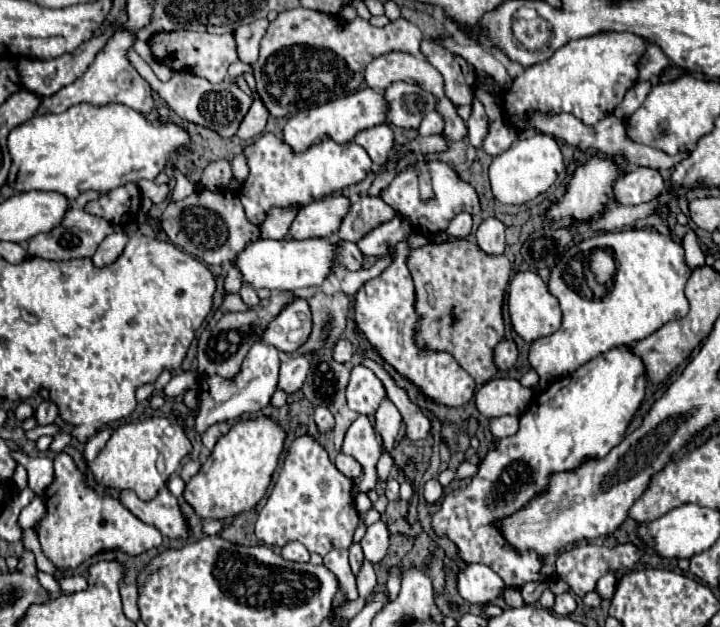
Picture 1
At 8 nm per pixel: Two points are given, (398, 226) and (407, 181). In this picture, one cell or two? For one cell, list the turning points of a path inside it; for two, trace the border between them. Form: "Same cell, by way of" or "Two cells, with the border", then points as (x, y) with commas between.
Two cells, with the border (396, 214), (405, 217), (405, 219), (408, 219), (412, 223), (412, 226), (414, 227), (414, 233)

